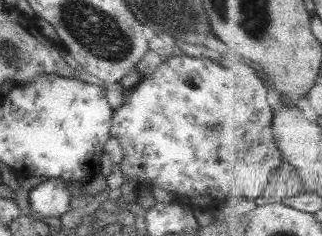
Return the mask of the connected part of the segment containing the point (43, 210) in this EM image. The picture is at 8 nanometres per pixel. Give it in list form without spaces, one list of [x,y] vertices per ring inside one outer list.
[[[49,178],[28,190],[29,209],[39,220],[46,217],[59,218],[65,214],[71,209],[71,198],[61,178]]]

